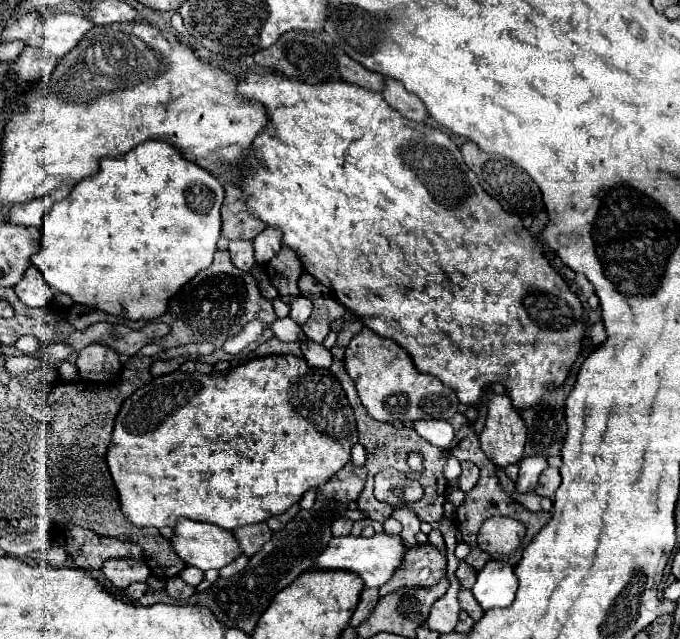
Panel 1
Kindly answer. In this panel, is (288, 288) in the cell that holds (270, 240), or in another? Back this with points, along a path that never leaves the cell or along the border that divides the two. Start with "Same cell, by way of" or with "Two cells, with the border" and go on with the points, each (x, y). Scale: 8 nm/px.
Two cells, with the border (268, 267), (269, 262), (276, 255), (278, 255), (278, 253), (280, 253), (281, 248), (283, 246)

